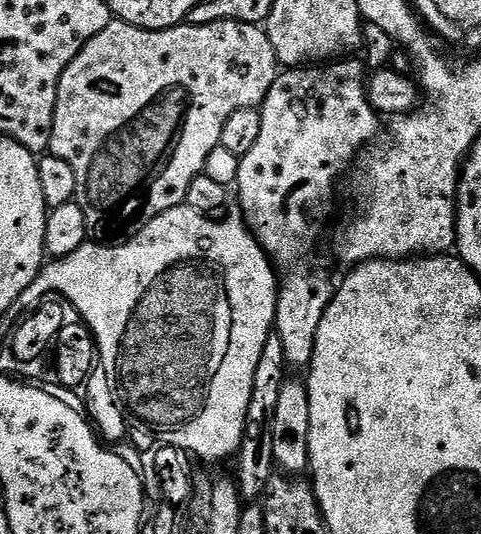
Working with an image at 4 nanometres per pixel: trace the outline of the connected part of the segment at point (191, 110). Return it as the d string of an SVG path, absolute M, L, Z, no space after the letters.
M110 20L107 28L103 28L103 32L92 38L79 52L79 56L71 60L71 64L59 80L55 120L48 148L52 157L71 164L71 172L75 172L77 198L85 213L88 237L98 244L127 242L144 226L151 224L155 216L182 205L189 197L191 180L205 173L207 156L211 156L214 148L221 145L223 124L227 124L227 116L231 116L231 112L239 112L239 108L260 107L271 84L275 84L278 73L279 63L275 56L275 48L271 48L271 40L261 26L252 26L246 22L212 22L202 26L182 24L173 26L170 30L145 30L141 26L133 26L130 22Z

